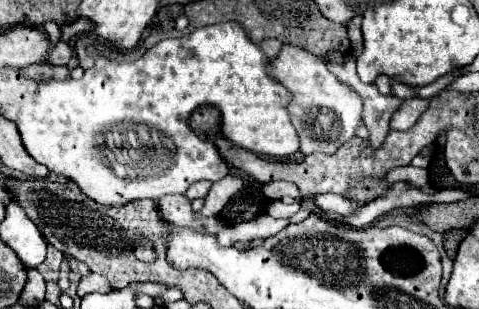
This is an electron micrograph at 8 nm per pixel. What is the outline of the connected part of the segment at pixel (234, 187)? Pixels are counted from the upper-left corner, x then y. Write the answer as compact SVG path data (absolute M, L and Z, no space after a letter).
M225 176L223 180L213 182L209 194L205 196L205 206L203 206L201 214L217 216L223 210L223 206L229 202L229 198L241 190L241 186L243 186L243 180L235 178L235 176Z

